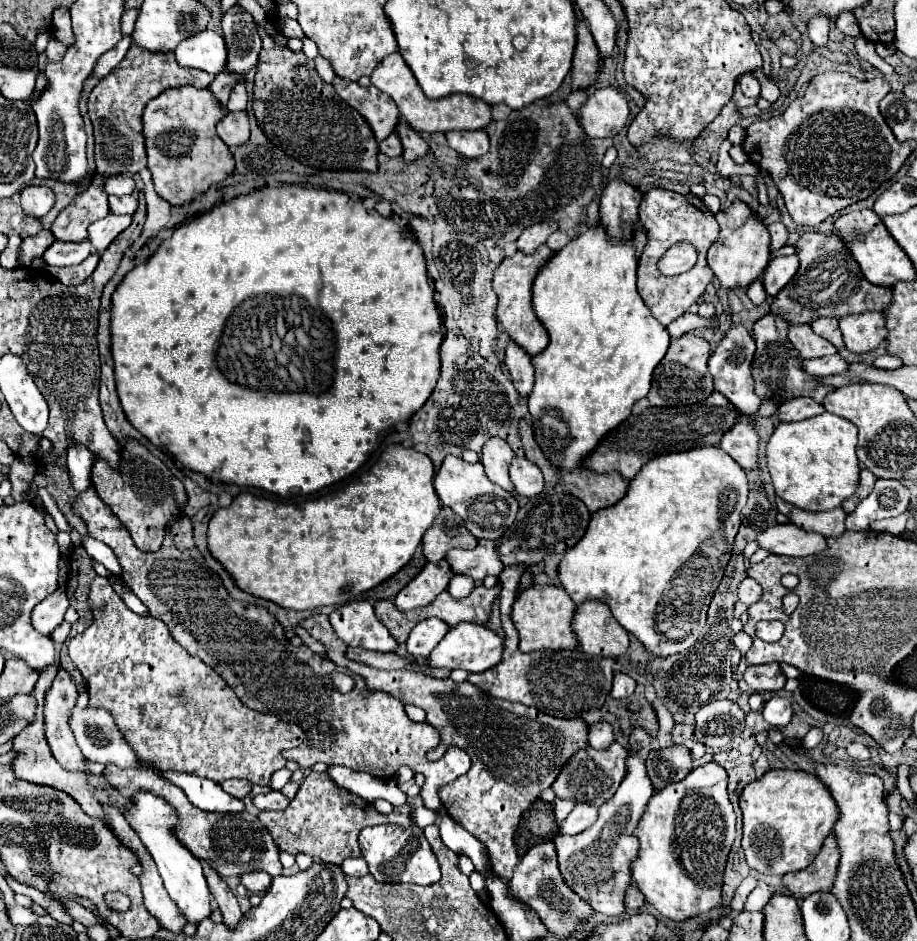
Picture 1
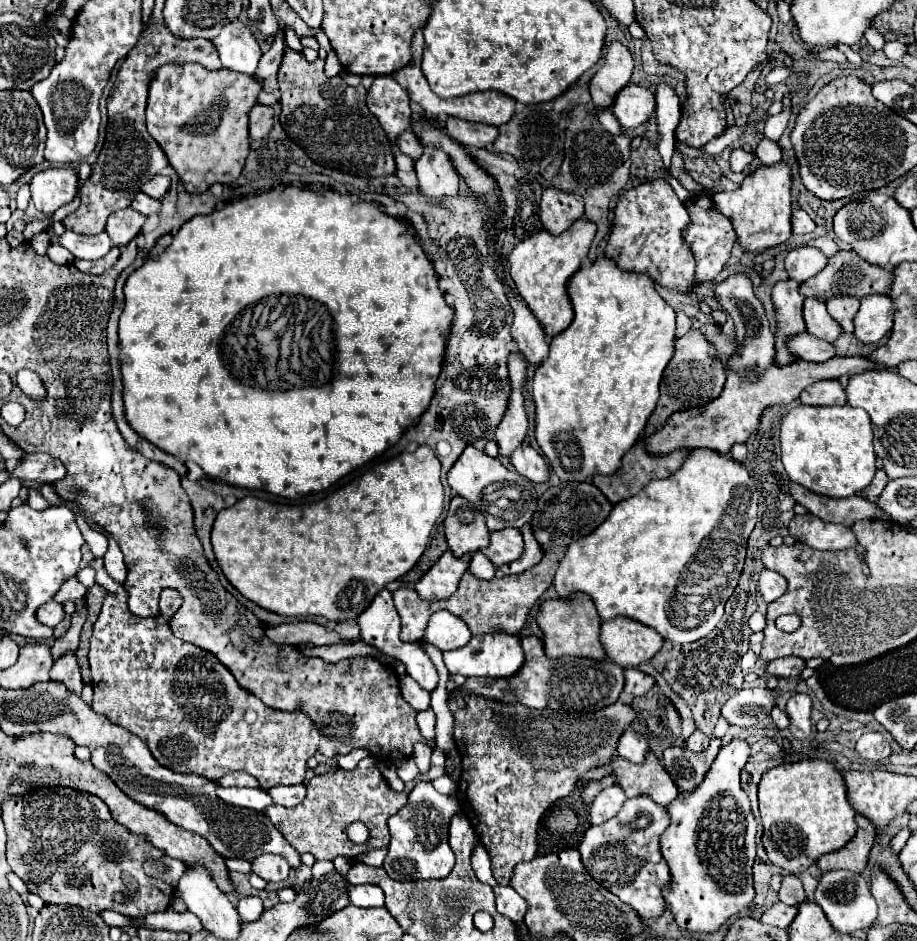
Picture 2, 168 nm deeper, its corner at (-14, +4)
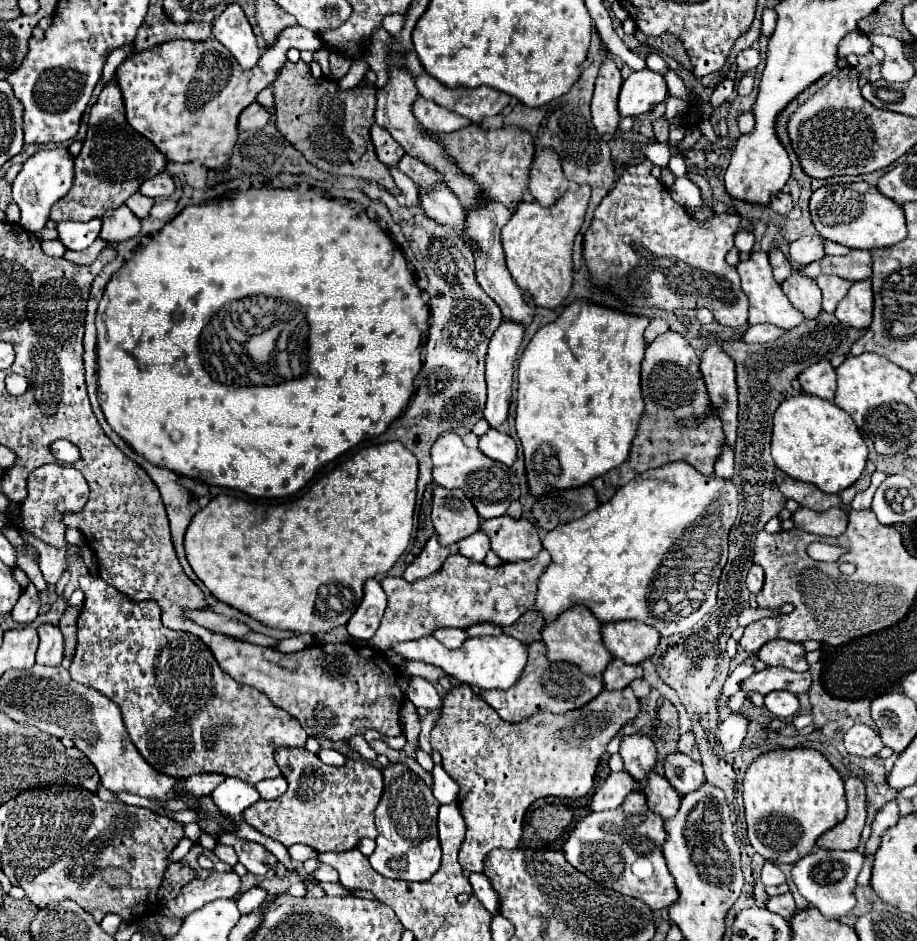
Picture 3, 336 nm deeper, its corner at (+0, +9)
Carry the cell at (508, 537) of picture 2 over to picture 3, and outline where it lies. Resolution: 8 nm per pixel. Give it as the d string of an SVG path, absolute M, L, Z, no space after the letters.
M498 516L482 524L482 530L492 538L492 550L504 562L534 558L542 550L536 526L526 518Z

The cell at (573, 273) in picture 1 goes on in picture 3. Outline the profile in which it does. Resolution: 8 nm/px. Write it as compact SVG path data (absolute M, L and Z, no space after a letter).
M574 302L570 304L552 324L540 328L536 336L530 340L526 346L520 364L518 364L518 408L516 408L516 434L522 442L524 450L524 464L526 464L526 480L528 480L528 490L532 496L542 496L546 490L568 490L568 488L578 488L584 486L586 482L606 474L612 468L618 468L630 452L634 434L638 430L638 420L644 412L644 400L640 394L640 364L644 358L646 342L644 342L644 330L648 326L648 318L640 316L626 316L618 310L612 308L602 308L596 304L584 304L584 302Z

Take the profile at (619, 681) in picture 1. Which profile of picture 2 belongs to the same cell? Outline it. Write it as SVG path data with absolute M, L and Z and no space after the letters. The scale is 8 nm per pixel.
M636 667L626 669L624 675L626 675L626 687L624 687L624 691L630 693L630 695L646 695L648 689L654 685L654 679L650 675L642 673Z

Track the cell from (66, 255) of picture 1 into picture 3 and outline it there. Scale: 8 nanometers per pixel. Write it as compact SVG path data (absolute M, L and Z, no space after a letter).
M92 218L90 222L58 222L58 232L68 250L84 250L100 236L100 226L100 218Z

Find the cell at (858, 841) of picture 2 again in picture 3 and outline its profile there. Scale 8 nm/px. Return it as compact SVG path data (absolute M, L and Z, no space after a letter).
M846 778L846 800L848 800L848 814L846 818L826 830L818 838L820 848L830 850L854 850L858 848L860 834L866 822L866 788L860 778Z

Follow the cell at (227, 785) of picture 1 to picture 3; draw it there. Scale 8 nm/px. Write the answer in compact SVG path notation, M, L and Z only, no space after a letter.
M196 774L184 780L184 794L192 796L208 796L214 786L218 786L226 776L222 774Z

